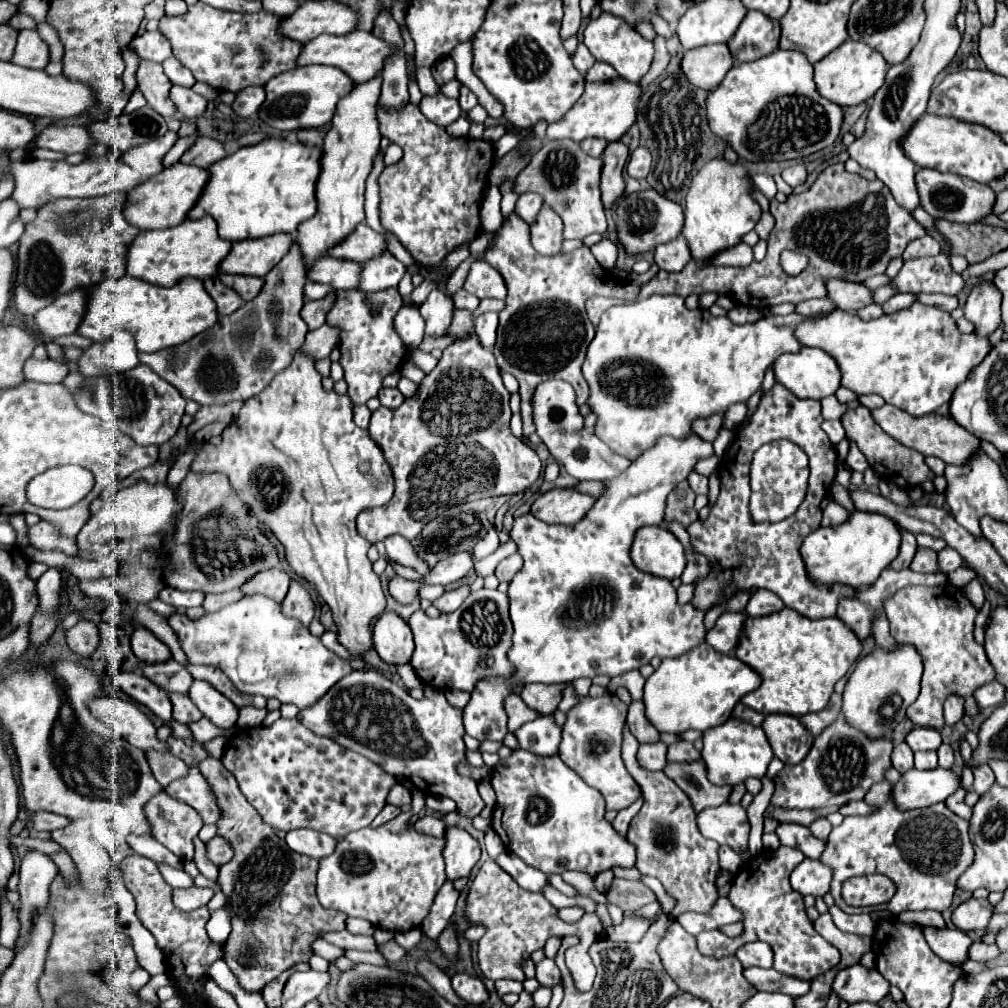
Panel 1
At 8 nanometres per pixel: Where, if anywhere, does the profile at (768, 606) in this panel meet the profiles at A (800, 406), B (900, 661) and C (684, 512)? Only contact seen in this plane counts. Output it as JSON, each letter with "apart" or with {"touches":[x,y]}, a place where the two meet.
{"A":{"touches":[775,594]},"B":"apart","C":"apart"}

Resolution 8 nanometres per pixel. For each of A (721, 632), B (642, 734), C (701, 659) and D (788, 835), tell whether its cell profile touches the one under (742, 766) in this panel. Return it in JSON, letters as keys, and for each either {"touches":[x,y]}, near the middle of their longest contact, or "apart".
{"A":"apart","B":"apart","C":{"touches":[717,725]},"D":"apart"}

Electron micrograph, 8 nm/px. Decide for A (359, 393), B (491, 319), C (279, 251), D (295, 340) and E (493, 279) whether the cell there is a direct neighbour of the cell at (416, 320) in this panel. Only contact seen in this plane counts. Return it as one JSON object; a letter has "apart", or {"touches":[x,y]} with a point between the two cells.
{"A":{"touches":[396,330]},"B":"apart","C":"apart","D":"apart","E":"apart"}

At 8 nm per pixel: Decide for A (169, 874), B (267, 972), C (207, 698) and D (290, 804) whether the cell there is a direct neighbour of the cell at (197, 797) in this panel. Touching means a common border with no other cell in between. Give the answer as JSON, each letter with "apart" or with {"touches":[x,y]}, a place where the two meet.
{"A":"apart","B":{"touches":[212,792]},"C":"apart","D":"apart"}

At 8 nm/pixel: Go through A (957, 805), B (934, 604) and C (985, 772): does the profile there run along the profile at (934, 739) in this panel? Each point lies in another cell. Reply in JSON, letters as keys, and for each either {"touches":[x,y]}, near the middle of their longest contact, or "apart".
{"A":"apart","B":{"touches":[926,726]},"C":"apart"}

